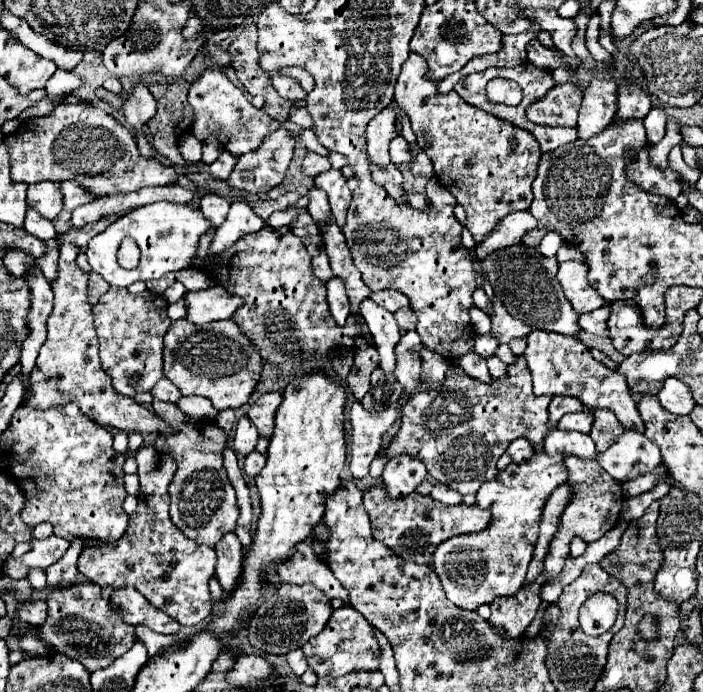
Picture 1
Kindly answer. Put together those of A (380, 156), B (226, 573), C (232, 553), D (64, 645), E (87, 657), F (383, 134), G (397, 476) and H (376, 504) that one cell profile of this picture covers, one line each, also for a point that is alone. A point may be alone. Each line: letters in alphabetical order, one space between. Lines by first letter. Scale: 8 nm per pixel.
A F
B C
D E
G
H

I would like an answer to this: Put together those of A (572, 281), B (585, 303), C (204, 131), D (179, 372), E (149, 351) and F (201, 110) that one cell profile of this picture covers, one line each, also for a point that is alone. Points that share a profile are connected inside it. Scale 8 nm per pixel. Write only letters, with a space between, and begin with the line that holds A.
A B
C F
D
E

